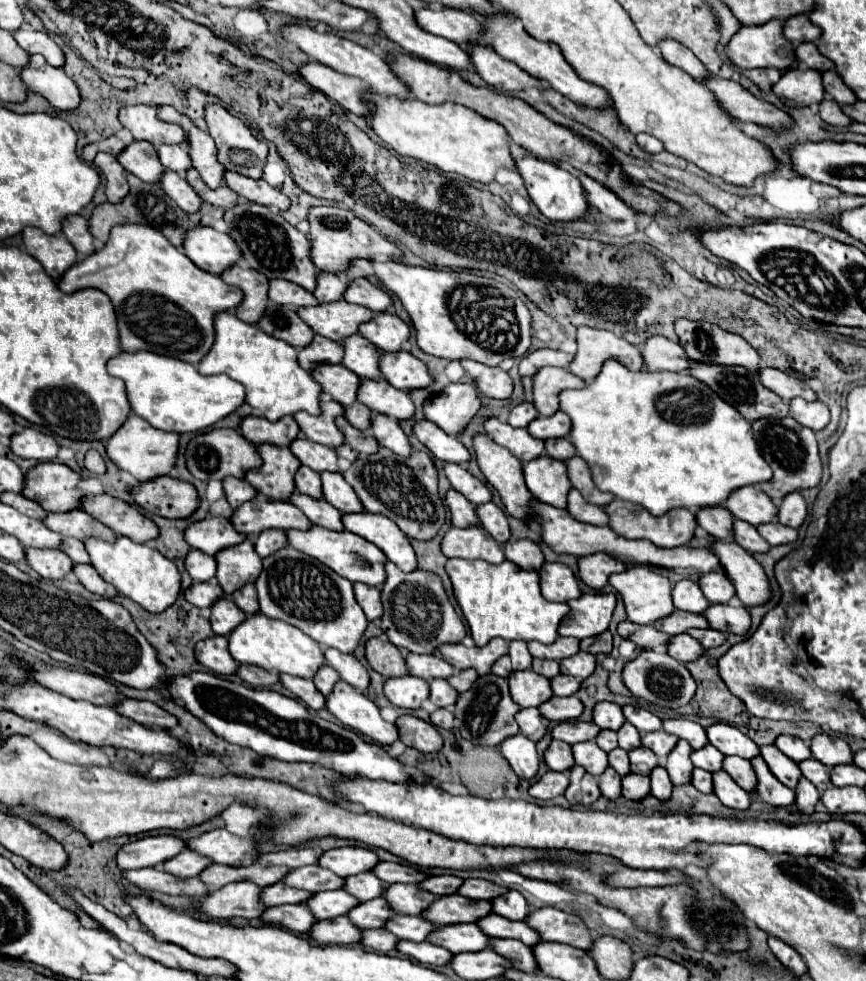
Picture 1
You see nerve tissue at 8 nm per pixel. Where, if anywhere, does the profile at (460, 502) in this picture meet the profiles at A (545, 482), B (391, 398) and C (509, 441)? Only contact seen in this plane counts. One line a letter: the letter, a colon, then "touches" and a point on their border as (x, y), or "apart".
A: apart
B: apart
C: apart

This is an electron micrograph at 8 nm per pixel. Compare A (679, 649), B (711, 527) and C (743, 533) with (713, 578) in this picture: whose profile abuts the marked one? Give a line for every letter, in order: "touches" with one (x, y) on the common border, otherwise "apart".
A: apart
B: apart
C: apart

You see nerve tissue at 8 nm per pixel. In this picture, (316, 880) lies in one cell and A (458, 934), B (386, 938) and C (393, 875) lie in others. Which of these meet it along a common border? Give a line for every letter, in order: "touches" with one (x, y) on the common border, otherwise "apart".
A: apart
B: apart
C: apart

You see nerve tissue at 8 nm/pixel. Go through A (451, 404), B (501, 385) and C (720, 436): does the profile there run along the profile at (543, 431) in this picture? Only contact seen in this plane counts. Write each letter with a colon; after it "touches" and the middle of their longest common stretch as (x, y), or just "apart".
A: apart
B: apart
C: touches (569, 420)

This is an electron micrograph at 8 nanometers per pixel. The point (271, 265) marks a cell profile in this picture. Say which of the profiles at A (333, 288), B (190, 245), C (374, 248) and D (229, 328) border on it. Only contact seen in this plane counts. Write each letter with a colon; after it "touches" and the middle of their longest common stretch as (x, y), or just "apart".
A: touches (315, 281)
B: touches (237, 246)
C: touches (310, 254)
D: apart

